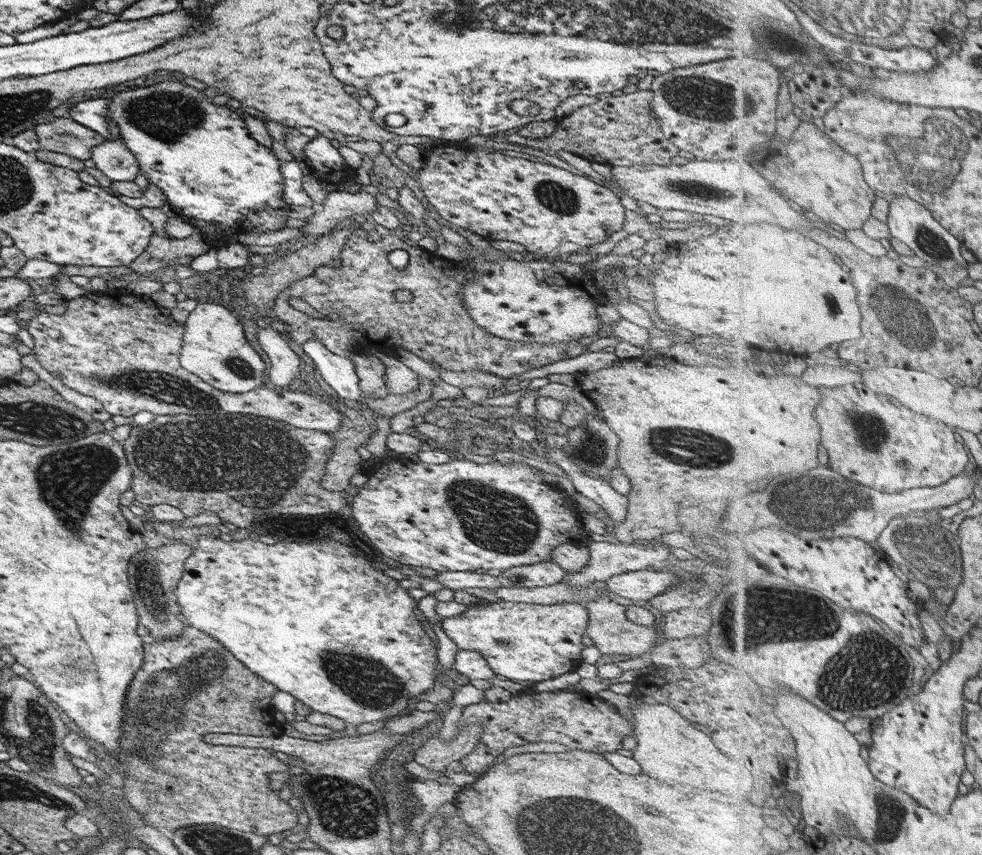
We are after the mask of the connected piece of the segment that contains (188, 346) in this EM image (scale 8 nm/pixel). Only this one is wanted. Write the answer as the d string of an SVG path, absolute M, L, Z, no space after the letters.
M197 304L189 312L182 332L179 364L203 383L227 393L245 393L257 389L265 380L265 362L245 341L243 328L222 305Z

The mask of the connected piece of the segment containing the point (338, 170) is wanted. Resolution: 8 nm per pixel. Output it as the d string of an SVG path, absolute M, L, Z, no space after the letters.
M323 135L313 137L303 147L304 160L309 163L312 176L317 181L329 182L336 186L355 179L355 169L345 165L337 149Z

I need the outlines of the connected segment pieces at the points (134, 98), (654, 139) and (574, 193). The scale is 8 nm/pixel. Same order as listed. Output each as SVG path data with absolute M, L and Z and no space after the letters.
M168 80L150 86L135 87L115 92L108 99L106 111L107 119L115 122L119 129L120 141L136 161L137 171L143 174L148 184L157 186L163 192L166 200L165 204L169 207L174 207L174 212L178 216L182 216L185 220L203 220L203 222L209 222L211 226L216 226L218 230L225 230L225 232L229 230L229 232L234 232L236 235L243 234L243 232L267 232L268 230L281 230L281 228L284 228L285 220L288 218L286 212L289 205L283 202L284 178L279 172L281 162L277 160L269 147L259 144L249 136L246 124L229 106L217 106L211 103L211 100L203 91L185 85L181 81Z
M635 91L596 99L589 105L576 108L560 117L553 132L539 139L536 148L549 152L564 151L580 156L587 162L599 162L613 166L631 166L641 164L669 165L669 159L677 155L678 148L659 134L658 120L650 110L652 91Z
M437 144L424 152L417 178L427 202L447 222L467 228L492 243L519 243L529 253L544 259L556 256L563 258L566 254L579 252L585 247L604 242L611 234L622 229L624 208L615 189L547 163L516 159L501 152L461 150L449 144Z

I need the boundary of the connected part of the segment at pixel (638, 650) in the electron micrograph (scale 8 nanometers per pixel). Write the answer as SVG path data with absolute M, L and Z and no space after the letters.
M600 595L583 605L588 614L584 634L592 640L592 645L601 654L628 654L639 657L652 647L658 629L654 625L648 627L631 622L624 615L624 606L611 601L606 595Z

